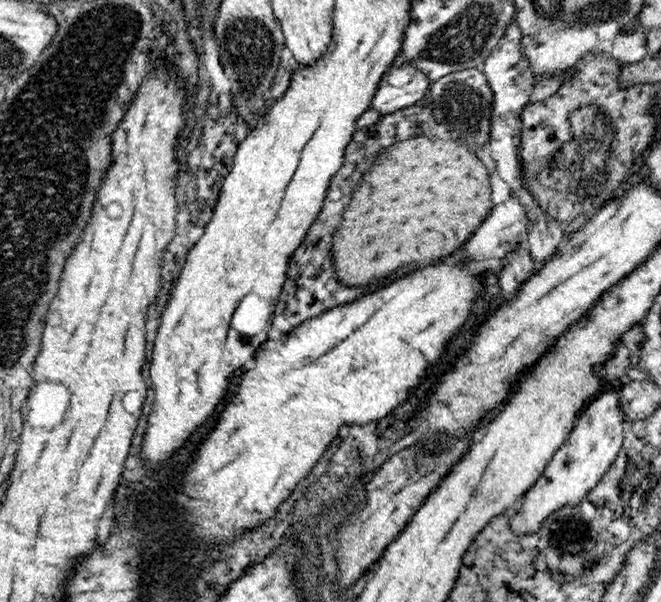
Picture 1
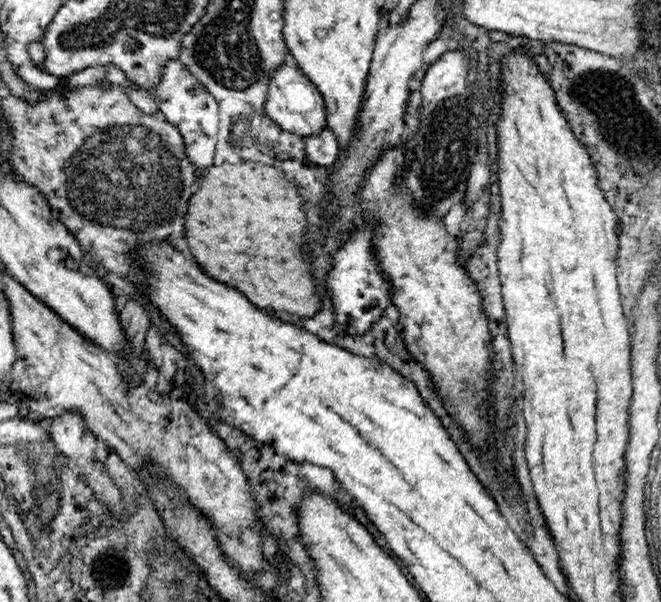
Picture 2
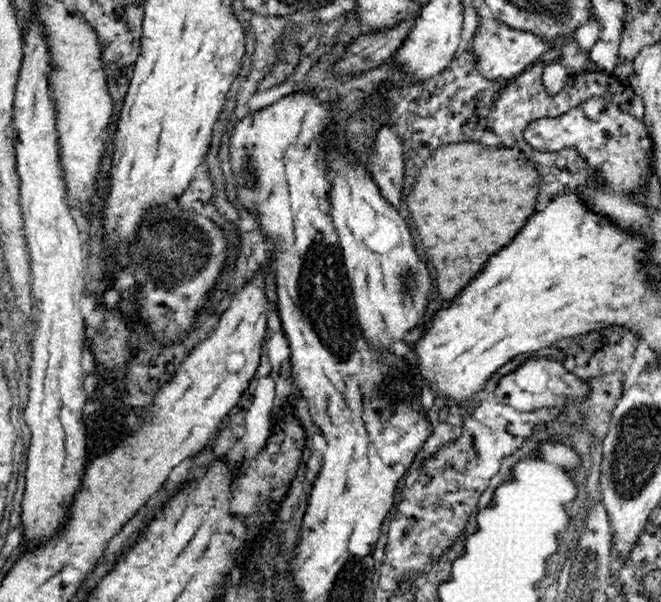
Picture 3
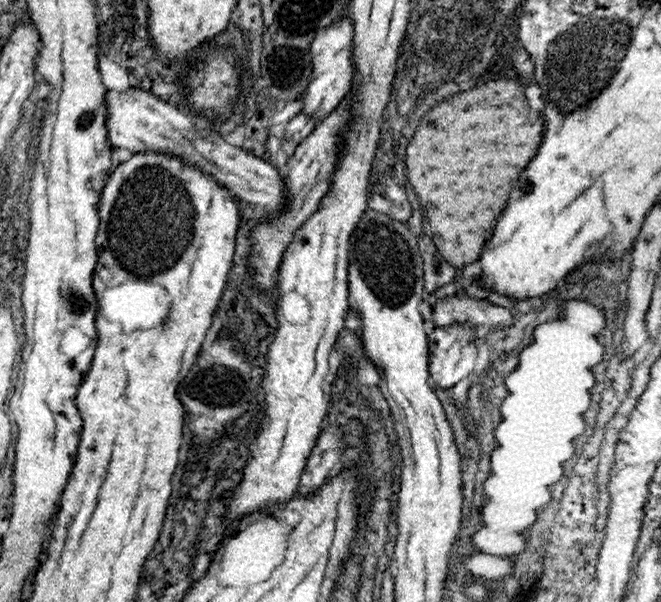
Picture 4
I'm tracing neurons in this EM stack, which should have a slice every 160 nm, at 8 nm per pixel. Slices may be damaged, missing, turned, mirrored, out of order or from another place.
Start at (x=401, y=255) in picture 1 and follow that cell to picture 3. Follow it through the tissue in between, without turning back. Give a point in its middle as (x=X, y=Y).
(x=471, y=200)

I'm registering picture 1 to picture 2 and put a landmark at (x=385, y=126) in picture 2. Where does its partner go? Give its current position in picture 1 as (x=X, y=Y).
(x=318, y=83)

